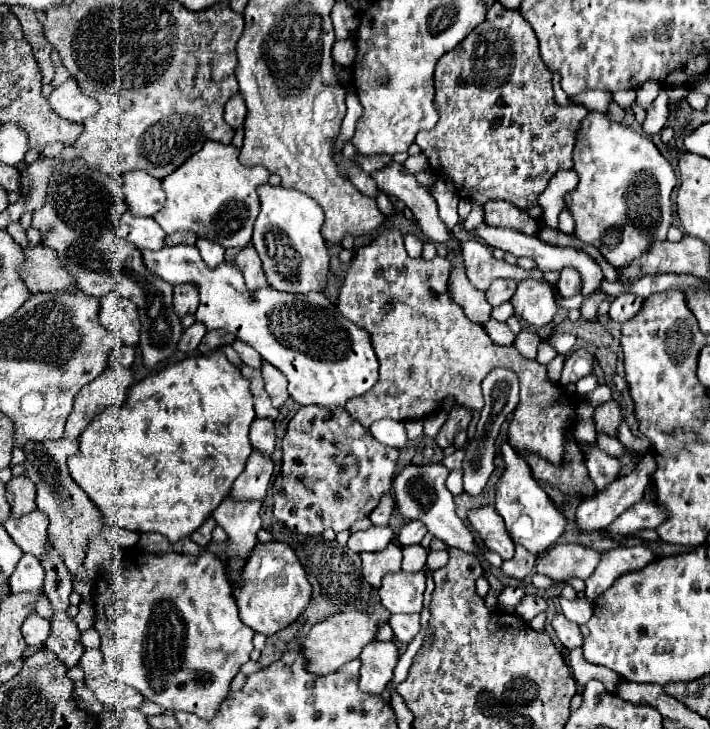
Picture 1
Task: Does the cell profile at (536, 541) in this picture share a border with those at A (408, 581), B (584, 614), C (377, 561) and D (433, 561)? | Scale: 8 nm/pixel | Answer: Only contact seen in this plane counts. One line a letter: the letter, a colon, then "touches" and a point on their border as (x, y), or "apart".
A: apart
B: apart
C: apart
D: apart

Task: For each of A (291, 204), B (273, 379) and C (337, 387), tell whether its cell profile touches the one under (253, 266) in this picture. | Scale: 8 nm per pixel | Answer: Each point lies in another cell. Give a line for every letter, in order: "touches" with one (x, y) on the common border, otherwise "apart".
A: touches (261, 264)
B: apart
C: touches (244, 280)

